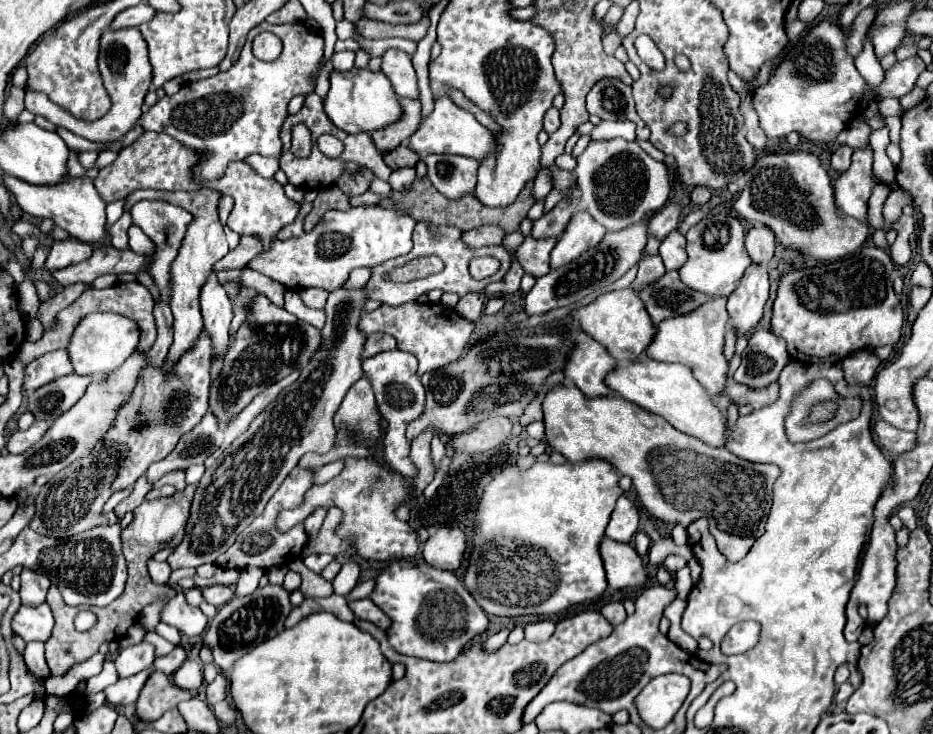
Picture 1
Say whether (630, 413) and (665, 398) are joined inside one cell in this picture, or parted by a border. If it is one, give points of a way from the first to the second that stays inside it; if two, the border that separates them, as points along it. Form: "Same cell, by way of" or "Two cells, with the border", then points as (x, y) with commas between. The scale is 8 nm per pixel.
Two cells, with the border (616, 394), (624, 397), (624, 400), (628, 400), (628, 402), (637, 404), (640, 408), (645, 408), (648, 412), (659, 414), (672, 426)

